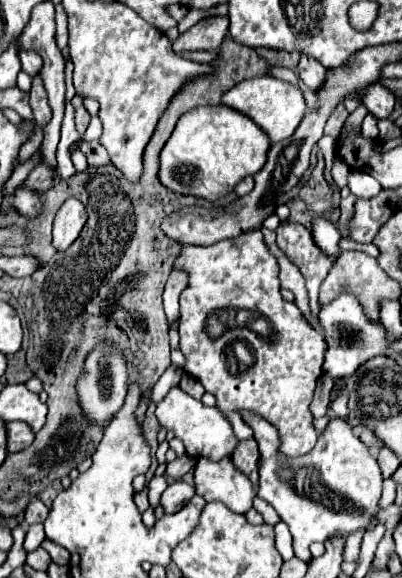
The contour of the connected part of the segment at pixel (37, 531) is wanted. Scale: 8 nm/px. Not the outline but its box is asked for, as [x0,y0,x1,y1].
[24,524,46,552]

